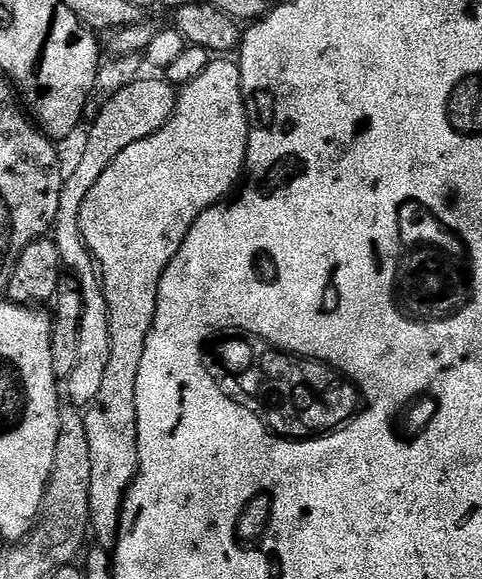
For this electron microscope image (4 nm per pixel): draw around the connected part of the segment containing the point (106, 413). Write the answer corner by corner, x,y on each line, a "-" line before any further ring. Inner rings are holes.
212,60
196,80
181,87
174,115
152,136
128,144
96,180
84,200
80,214
82,238
94,256
102,275
102,290
110,313
112,356
104,371
104,381
96,400
85,411
88,448
92,452
90,485
90,529
99,547
113,551
118,545
118,525
122,523
122,504
126,491
138,475
138,417
136,416
136,375
144,356
144,344
156,316
160,280
184,244
192,224
208,208
223,201
239,185
246,170
246,149
250,143
251,115
242,92
237,61

